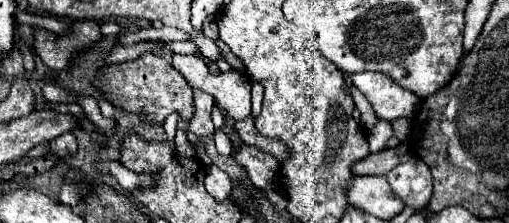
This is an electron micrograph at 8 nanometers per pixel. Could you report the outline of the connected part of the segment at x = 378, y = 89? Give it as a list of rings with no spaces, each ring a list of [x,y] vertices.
[[[361,72],[351,74],[353,84],[367,96],[371,106],[375,108],[377,116],[383,120],[397,120],[397,118],[413,118],[417,106],[421,104],[419,96],[393,84],[389,76],[375,74],[375,72]]]

